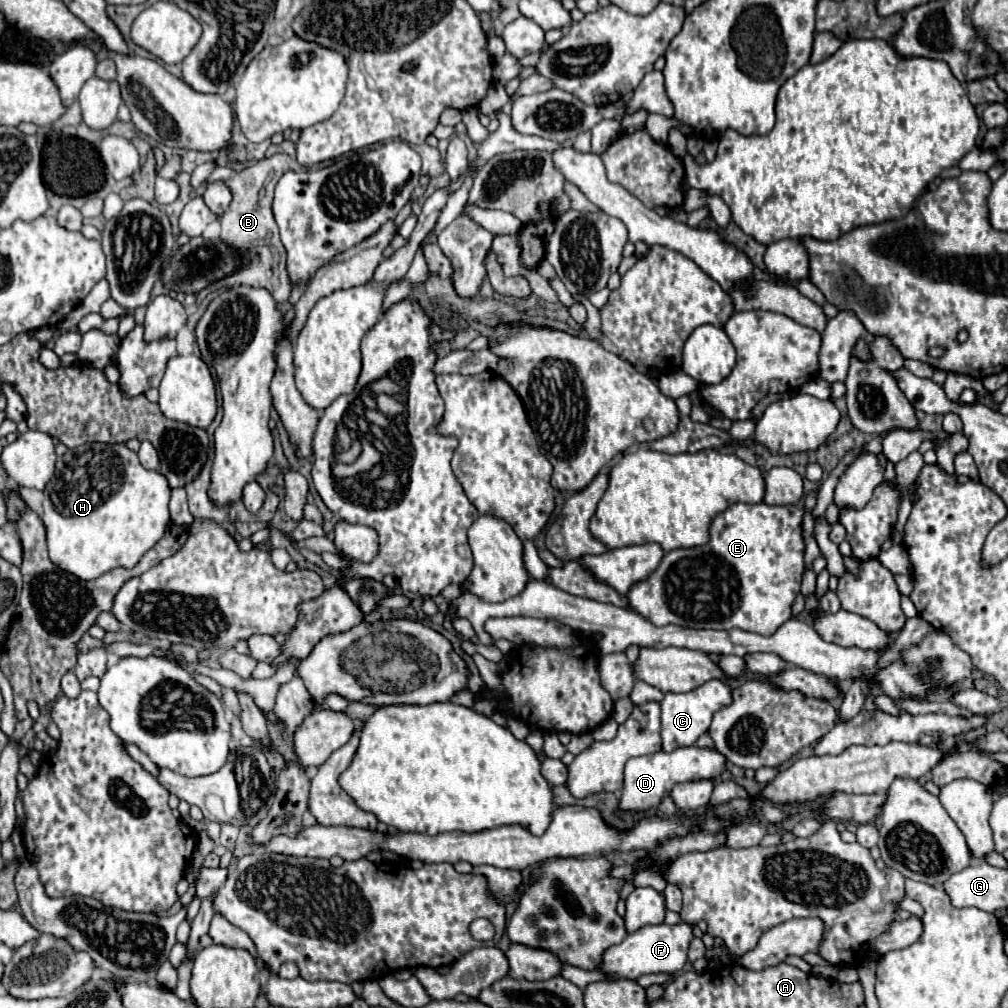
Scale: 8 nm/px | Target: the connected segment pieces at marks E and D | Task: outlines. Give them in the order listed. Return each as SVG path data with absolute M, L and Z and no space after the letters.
M735 503L731 505L727 511L719 513L713 521L711 521L711 527L709 527L709 543L701 545L701 547L691 547L691 549L673 549L669 553L665 553L661 565L657 567L657 571L647 579L647 581L641 581L637 585L633 585L627 593L629 597L629 607L637 613L641 613L643 617L647 617L651 623L655 625L681 625L681 627L693 627L693 629L743 629L743 631L755 631L755 633L761 633L761 635L773 635L785 621L791 619L791 605L793 601L797 599L799 595L799 589L801 589L801 575L805 571L805 565L803 565L803 553L805 553L805 537L803 537L803 529L801 529L801 523L803 523L803 507L797 507L797 505L787 505L787 507L769 507L767 503Z
M697 745L693 747L679 747L677 751L665 753L657 751L653 755L643 755L629 759L625 765L625 779L619 799L619 811L621 813L645 813L649 809L659 807L659 803L669 797L673 785L679 781L691 781L691 779L713 779L725 769L725 757L717 749L701 749Z

